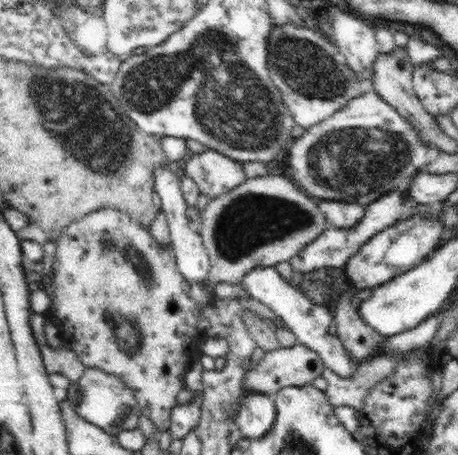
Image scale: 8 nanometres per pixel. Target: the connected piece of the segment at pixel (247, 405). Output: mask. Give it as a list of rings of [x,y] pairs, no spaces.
[[[249,390],[240,401],[235,426],[241,430],[243,439],[261,439],[273,427],[275,416],[273,396]]]

